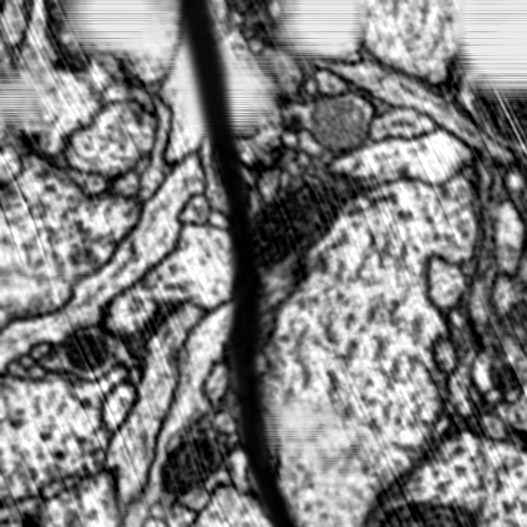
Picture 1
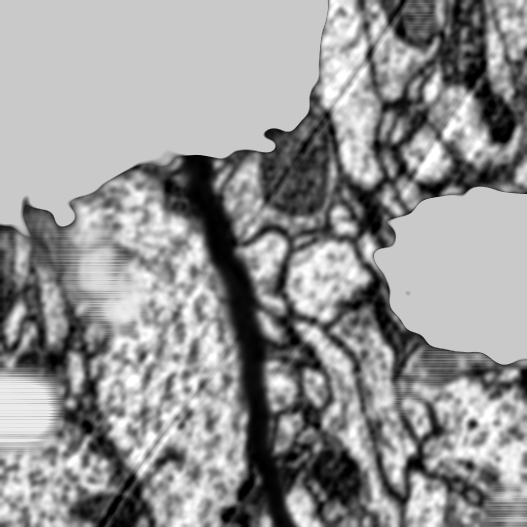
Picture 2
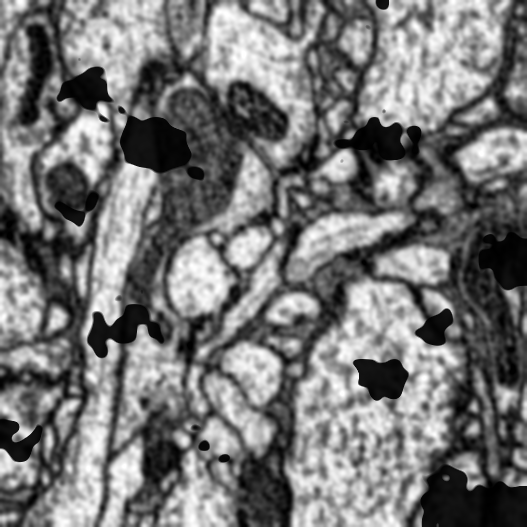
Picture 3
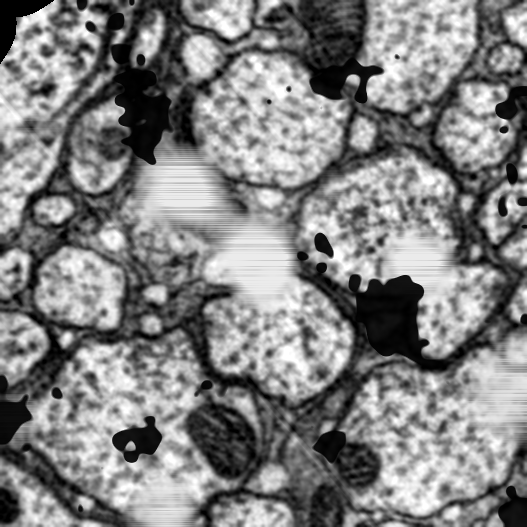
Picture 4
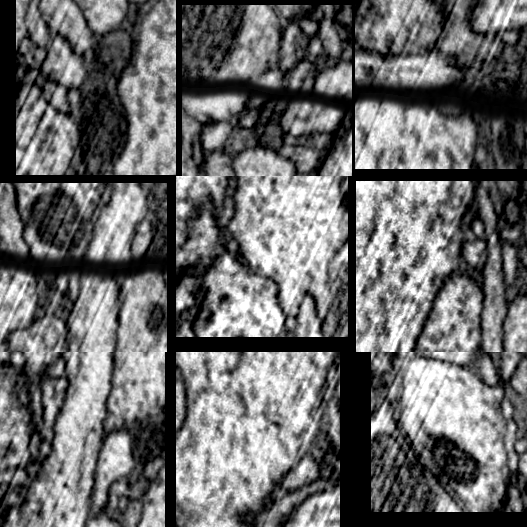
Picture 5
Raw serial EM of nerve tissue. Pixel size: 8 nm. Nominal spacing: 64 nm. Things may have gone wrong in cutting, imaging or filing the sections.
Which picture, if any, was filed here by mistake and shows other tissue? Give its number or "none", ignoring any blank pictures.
4

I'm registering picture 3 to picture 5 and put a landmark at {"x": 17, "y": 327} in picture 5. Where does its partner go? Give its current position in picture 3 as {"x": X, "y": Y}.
{"x": 24, "y": 344}

